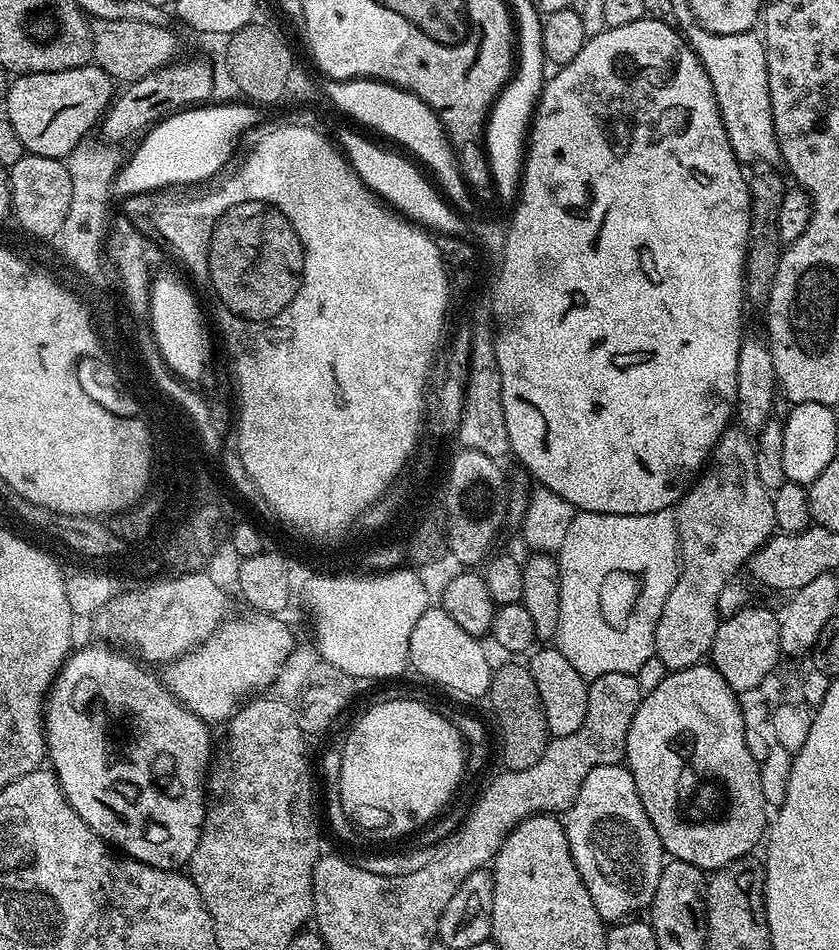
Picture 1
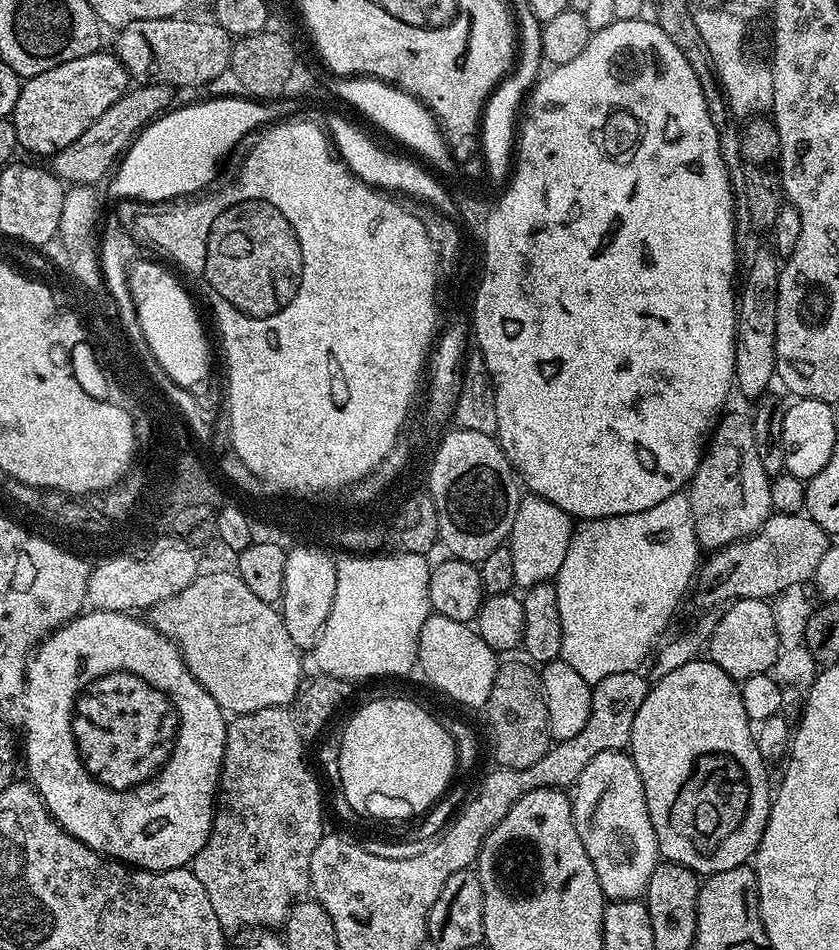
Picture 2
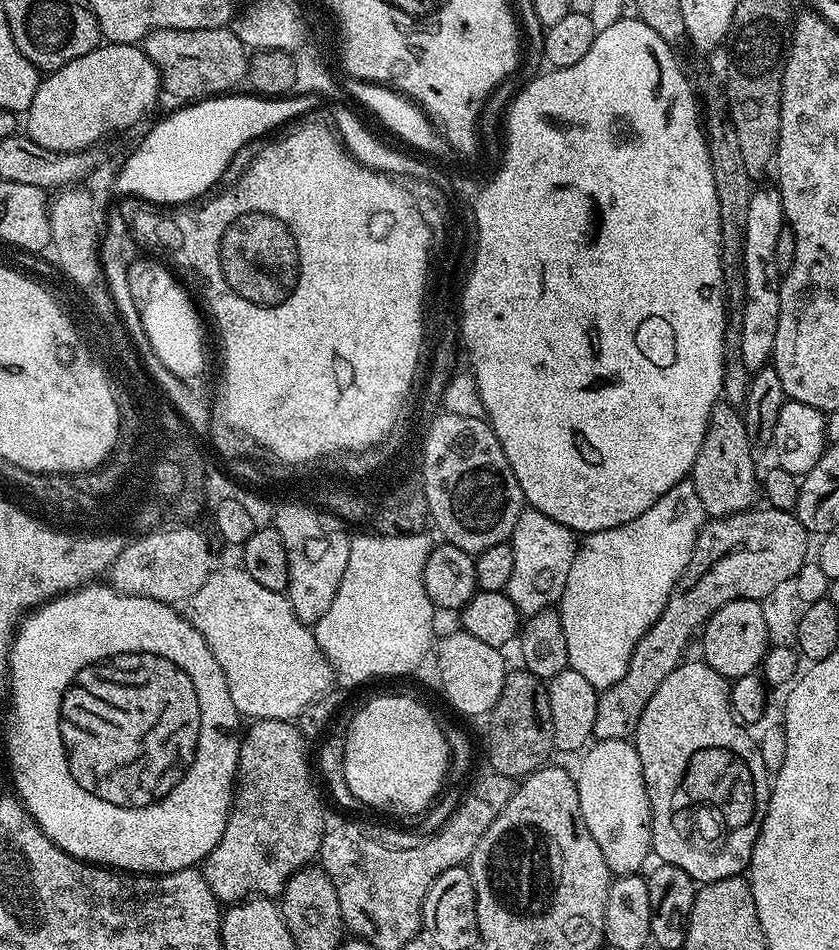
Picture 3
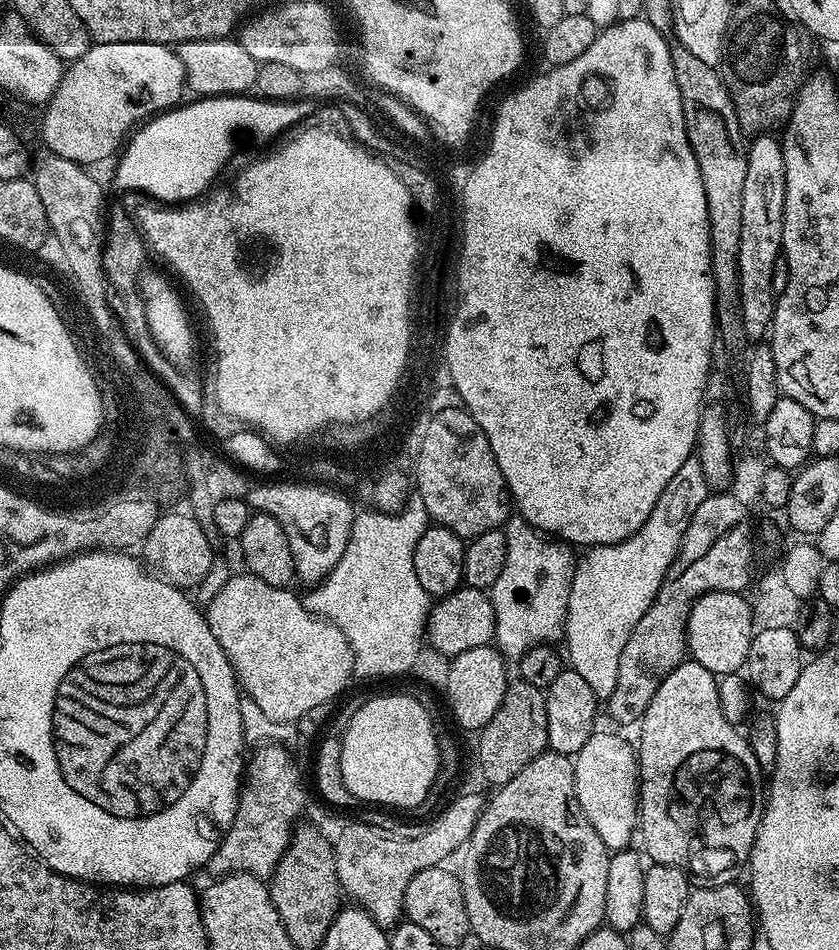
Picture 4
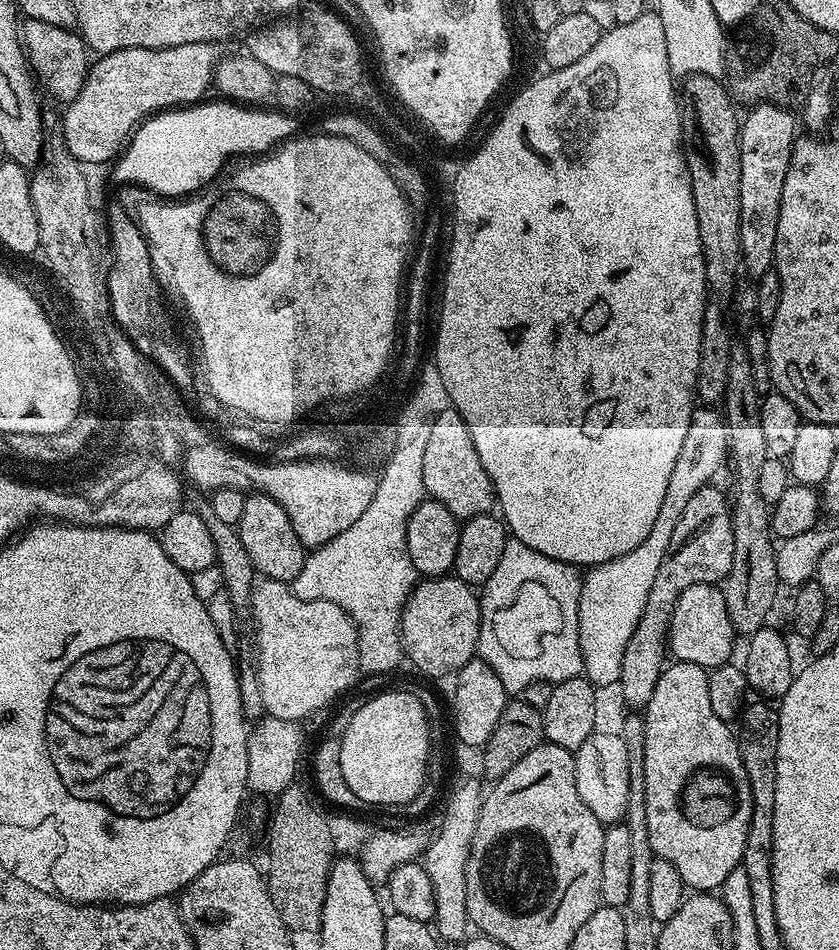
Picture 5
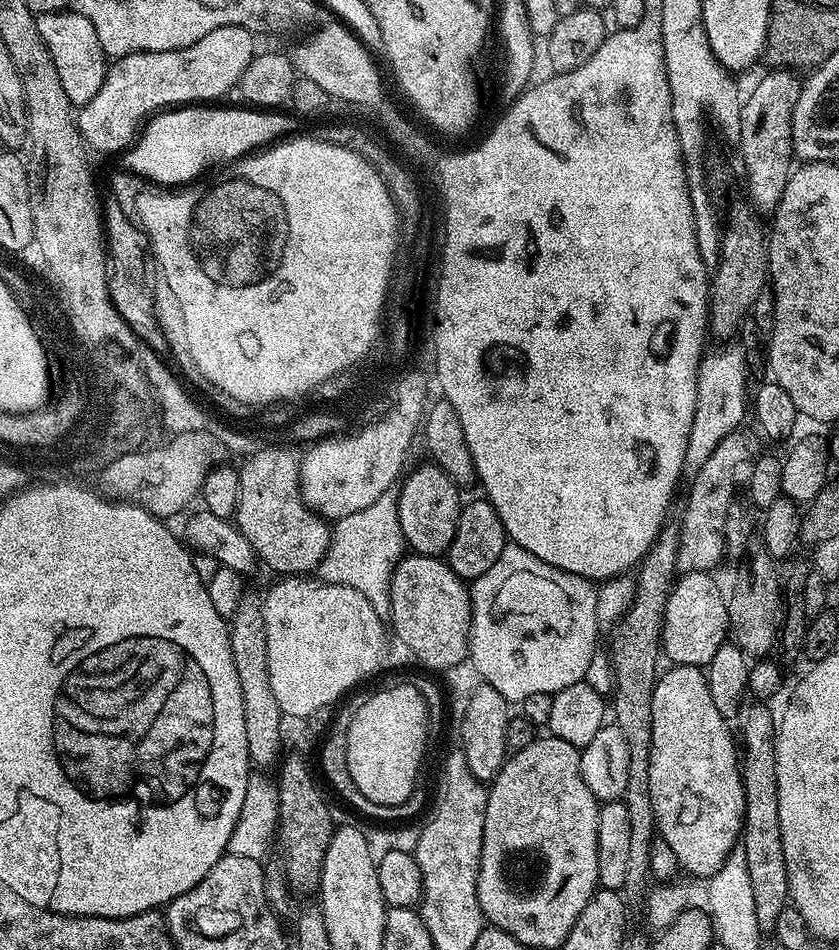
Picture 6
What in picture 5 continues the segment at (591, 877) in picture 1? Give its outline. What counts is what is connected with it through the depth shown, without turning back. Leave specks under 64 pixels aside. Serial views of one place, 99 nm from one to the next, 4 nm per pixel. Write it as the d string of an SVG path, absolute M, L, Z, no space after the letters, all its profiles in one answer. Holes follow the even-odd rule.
M593 730L590 738L575 749L576 785L578 794L582 794L582 802L590 806L593 814L600 819L601 824L611 826L625 819L628 810L628 795L630 794L630 766L626 758L626 742L619 731L600 732Z

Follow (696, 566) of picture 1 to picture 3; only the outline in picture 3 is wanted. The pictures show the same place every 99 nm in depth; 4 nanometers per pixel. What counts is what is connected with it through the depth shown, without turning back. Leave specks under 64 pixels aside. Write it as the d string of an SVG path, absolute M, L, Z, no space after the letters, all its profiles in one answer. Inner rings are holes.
M727 402L716 403L712 408L706 438L702 438L698 458L694 458L690 473L694 490L698 490L698 498L702 498L702 506L709 517L732 516L753 507L752 499L758 496L758 472L756 476L752 451L754 445L746 434L743 415Z

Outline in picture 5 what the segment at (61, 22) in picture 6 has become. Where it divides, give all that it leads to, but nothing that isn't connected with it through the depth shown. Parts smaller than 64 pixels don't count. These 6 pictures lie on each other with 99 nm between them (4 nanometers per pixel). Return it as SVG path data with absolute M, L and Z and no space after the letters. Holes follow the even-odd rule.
M25 19L20 30L20 42L24 45L26 59L38 81L56 100L67 102L78 96L88 77L90 49L79 31L50 26L50 22Z

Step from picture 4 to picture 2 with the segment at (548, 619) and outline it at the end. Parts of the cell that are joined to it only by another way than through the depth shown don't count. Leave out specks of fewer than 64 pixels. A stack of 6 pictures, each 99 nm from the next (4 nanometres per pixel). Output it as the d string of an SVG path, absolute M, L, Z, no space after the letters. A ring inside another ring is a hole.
M521 495L512 532L506 541L506 547L514 554L515 587L527 590L536 584L555 581L558 570L562 570L562 562L566 559L566 550L570 550L573 531L574 520L566 514L566 510L558 510L554 502L541 496Z

